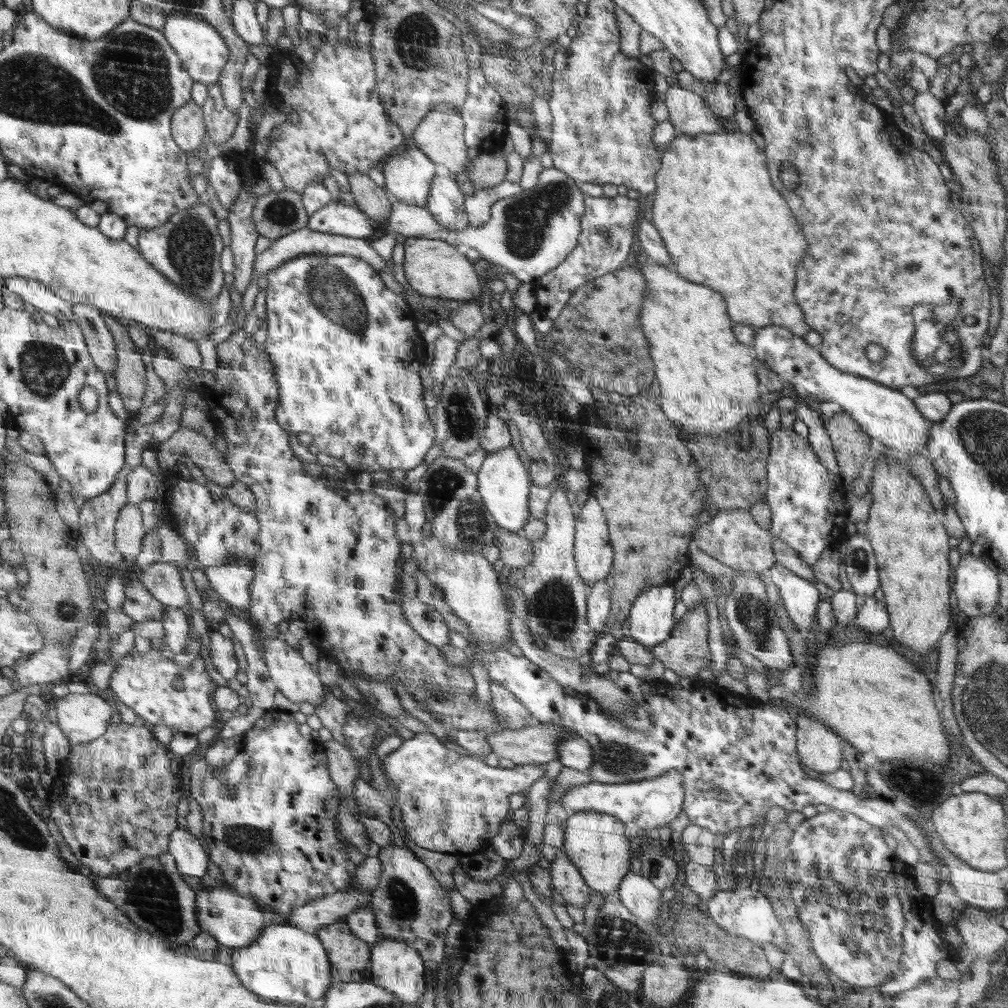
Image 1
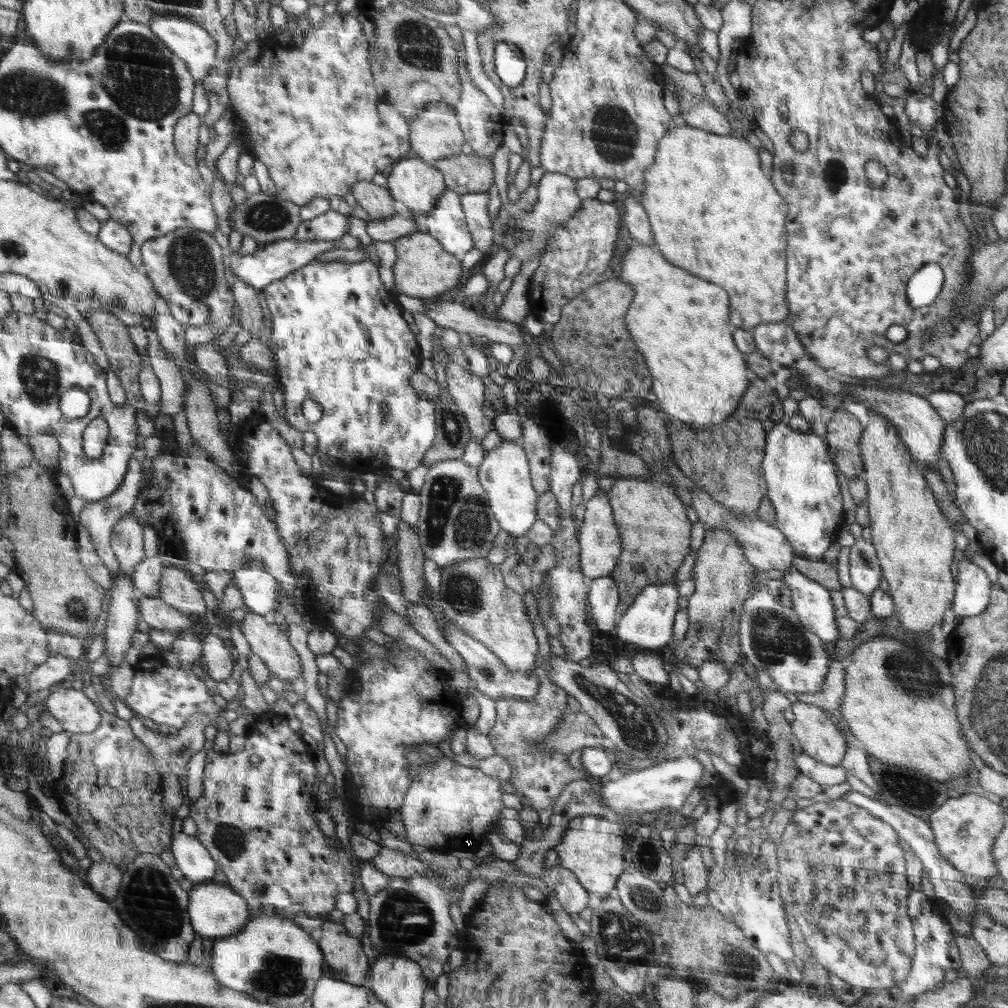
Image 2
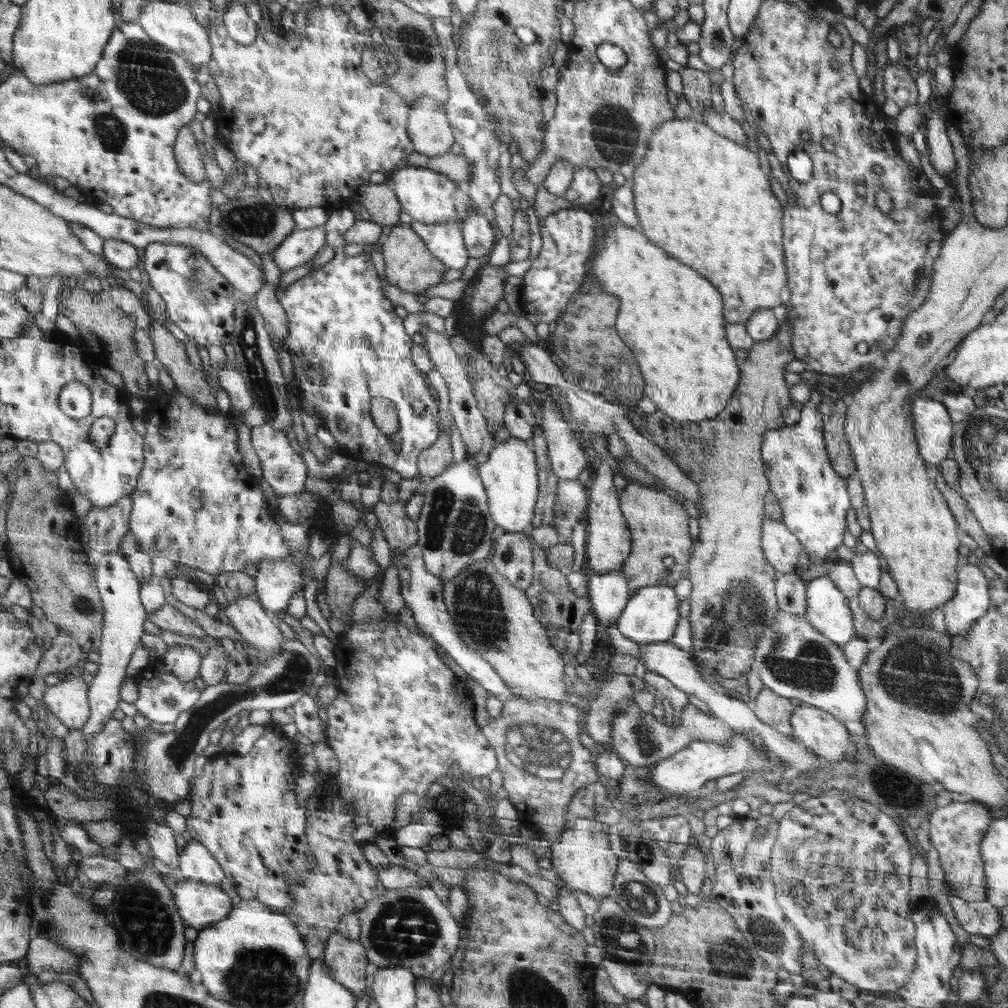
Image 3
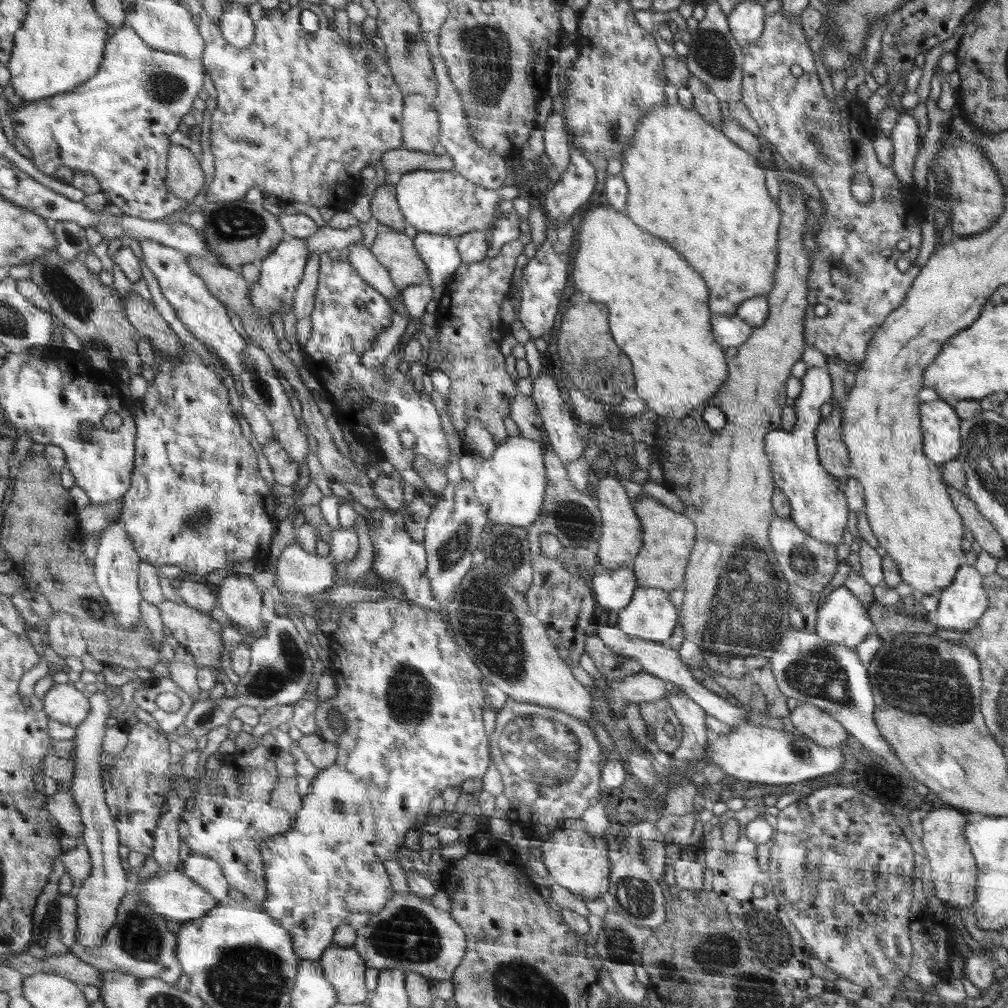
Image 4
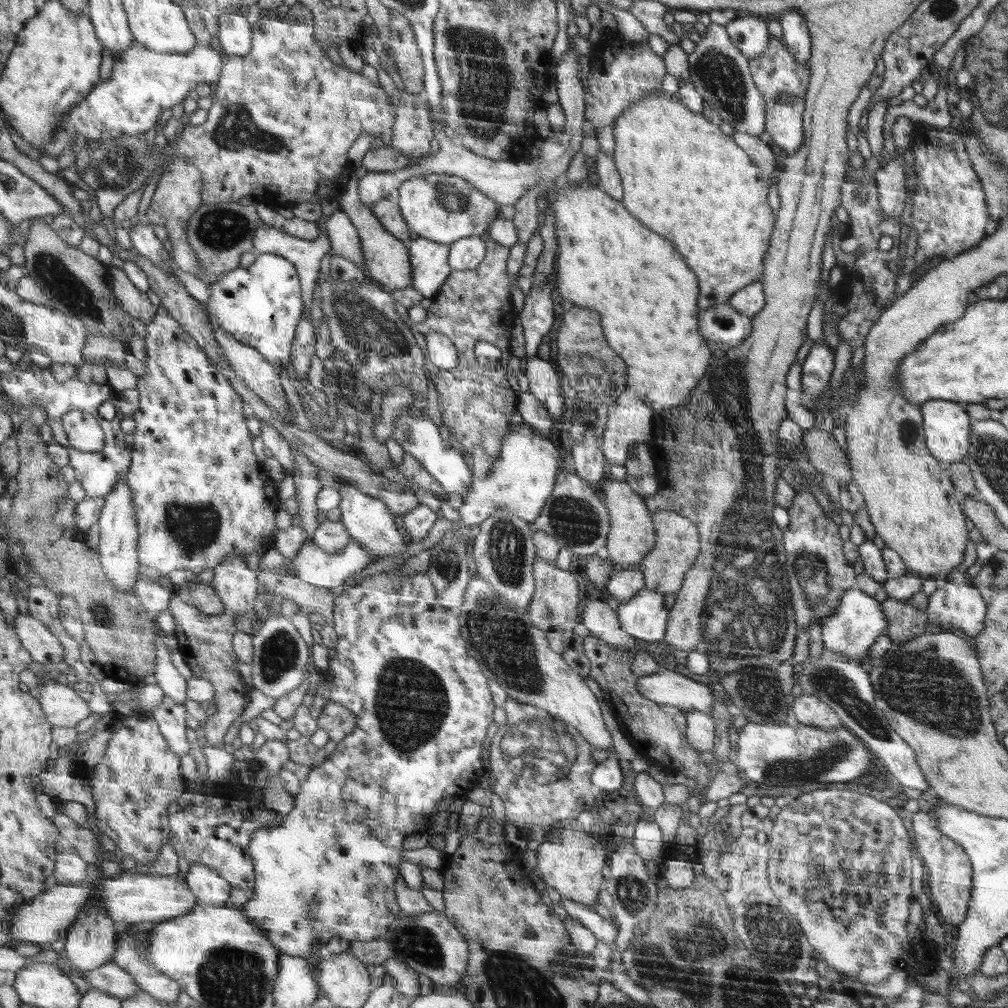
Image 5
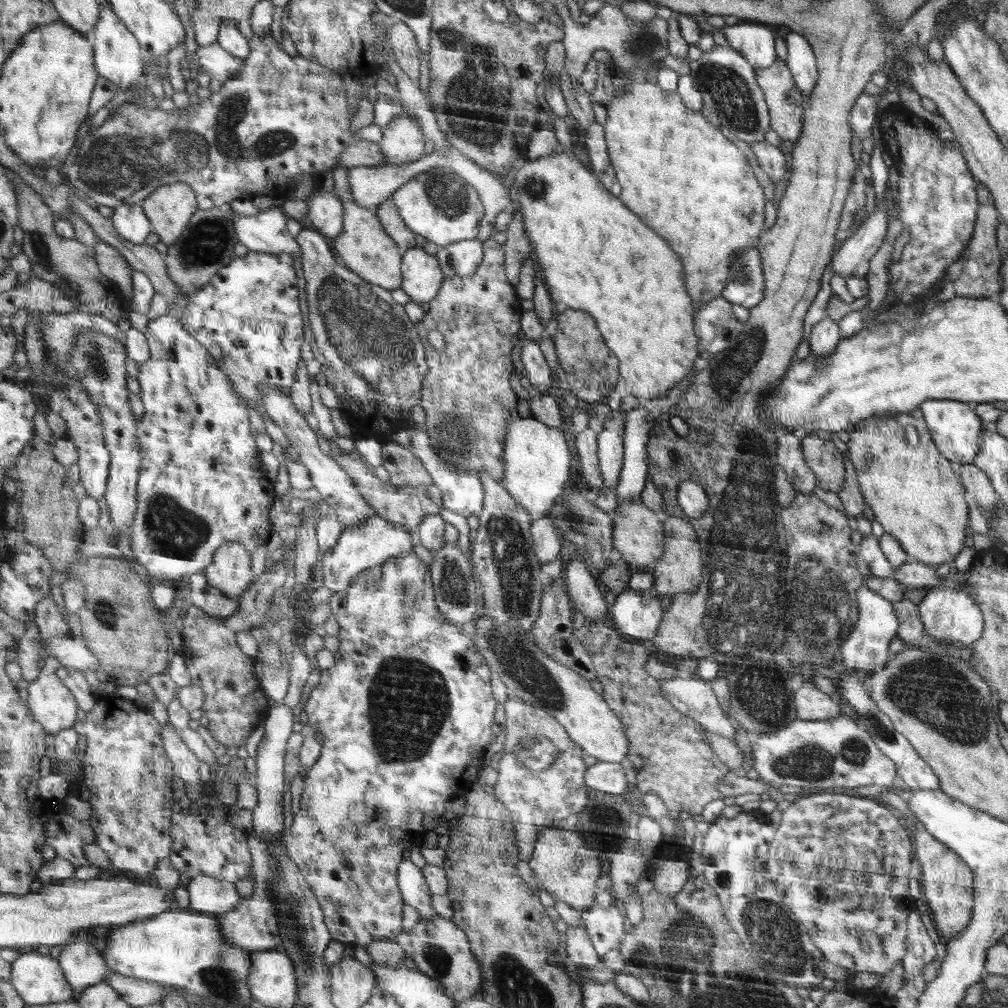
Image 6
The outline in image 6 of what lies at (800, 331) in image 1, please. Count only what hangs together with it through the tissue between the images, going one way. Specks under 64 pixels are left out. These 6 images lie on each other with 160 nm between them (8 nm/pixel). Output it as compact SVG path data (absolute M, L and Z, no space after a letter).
M648 81L630 85L624 95L614 96L612 101L607 104L606 109L608 117L606 125L603 126L605 141L611 165L616 170L616 178L622 186L622 200L626 200L626 204L630 204L630 208L634 208L634 212L638 212L638 216L646 216L642 220L646 220L646 224L650 224L650 228L654 228L654 232L662 232L662 238L668 240L670 248L678 256L682 256L682 260L686 260L686 276L688 276L686 286L696 302L705 304L720 297L721 292L727 287L727 283L730 283L733 263L736 262L740 250L748 248L750 244L754 246L754 242L760 236L760 230L764 226L764 192L762 192L762 186L756 180L750 164L746 162L744 154L738 150L738 146L734 146L732 141L726 140L718 128L708 124L702 114L688 108L678 92L666 91L657 84L651 84Z

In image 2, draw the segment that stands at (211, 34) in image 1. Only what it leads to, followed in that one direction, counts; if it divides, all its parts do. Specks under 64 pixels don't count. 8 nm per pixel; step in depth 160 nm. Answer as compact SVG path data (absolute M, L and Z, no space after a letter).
M155 15L151 28L178 56L186 60L199 81L208 76L209 70L212 74L214 66L218 66L218 41L197 21L179 15Z

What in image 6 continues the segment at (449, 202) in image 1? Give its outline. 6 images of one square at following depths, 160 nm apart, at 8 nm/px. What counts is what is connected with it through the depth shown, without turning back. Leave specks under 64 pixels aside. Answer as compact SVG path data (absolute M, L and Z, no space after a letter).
M414 246L403 256L402 290L412 302L430 302L440 290L443 274L435 255Z

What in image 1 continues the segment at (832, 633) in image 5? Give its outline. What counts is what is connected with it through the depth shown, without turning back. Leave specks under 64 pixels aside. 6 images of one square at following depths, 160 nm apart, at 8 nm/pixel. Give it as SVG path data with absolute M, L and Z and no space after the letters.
M780 564L770 568L767 574L778 587L789 618L800 632L809 632L817 624L815 612L820 602L820 593L816 587L804 577L800 578L798 574L792 574Z

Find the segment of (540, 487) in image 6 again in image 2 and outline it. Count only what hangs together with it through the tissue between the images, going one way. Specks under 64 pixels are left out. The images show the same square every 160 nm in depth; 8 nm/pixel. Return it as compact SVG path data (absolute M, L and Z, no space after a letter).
M503 441L501 446L487 452L479 466L482 489L488 494L492 513L502 530L514 537L525 535L537 522L537 504L540 497L532 487L528 472L528 457L517 441Z

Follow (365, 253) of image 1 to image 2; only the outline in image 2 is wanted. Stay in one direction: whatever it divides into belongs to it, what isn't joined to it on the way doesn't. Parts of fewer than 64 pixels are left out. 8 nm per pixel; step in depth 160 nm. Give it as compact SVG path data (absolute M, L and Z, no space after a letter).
M293 238L282 239L268 243L265 247L258 248L248 256L242 256L239 252L231 252L229 254L230 260L228 260L228 271L231 272L232 276L240 277L245 280L245 283L251 284L257 291L261 291L274 281L305 267L308 263L312 263L316 256L324 254L324 252L328 252L332 248L335 248L333 240L313 240L308 242Z

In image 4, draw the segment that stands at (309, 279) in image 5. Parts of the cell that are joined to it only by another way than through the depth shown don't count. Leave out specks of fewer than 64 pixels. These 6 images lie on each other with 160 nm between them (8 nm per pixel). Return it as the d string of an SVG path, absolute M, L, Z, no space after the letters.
M329 225L322 226L321 231L316 232L307 242L309 248L309 258L311 256L318 257L322 253L328 253L330 250L344 250L349 248L351 244L362 243L362 230L358 226L346 228L346 230L336 230Z

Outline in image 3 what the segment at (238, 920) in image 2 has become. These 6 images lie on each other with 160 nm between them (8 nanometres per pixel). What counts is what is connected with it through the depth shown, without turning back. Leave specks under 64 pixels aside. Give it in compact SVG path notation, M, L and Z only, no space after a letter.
M186 879L172 888L180 914L184 916L186 924L198 928L198 932L222 923L235 904L221 887L204 881Z

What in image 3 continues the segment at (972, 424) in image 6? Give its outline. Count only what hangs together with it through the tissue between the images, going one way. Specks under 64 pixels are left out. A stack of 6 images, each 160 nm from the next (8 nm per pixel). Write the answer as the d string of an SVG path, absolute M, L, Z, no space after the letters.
M925 395L914 398L911 408L918 448L926 463L934 466L951 458L954 424L949 409Z

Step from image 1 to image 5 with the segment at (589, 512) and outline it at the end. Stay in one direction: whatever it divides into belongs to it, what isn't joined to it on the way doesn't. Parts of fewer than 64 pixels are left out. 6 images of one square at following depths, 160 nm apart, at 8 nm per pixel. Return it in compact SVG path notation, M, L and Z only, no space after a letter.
M608 476L604 486L606 509L610 519L606 548L608 556L614 563L615 572L630 569L632 564L641 563L656 546L656 526L653 524L652 513L646 508L644 498L630 489L628 483Z

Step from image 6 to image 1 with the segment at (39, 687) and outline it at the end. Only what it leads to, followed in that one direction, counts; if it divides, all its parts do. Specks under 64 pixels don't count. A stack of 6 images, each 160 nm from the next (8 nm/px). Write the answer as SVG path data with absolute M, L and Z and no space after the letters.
M70 693L56 699L58 724L74 744L98 740L108 732L116 706L96 694Z

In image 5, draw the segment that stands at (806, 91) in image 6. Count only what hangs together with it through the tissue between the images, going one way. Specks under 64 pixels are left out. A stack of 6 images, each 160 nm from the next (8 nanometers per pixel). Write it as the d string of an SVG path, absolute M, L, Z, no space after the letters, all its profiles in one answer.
M788 10L778 19L782 24L783 39L789 46L795 59L805 67L809 66L811 57L811 38L806 20L798 14L798 10Z

